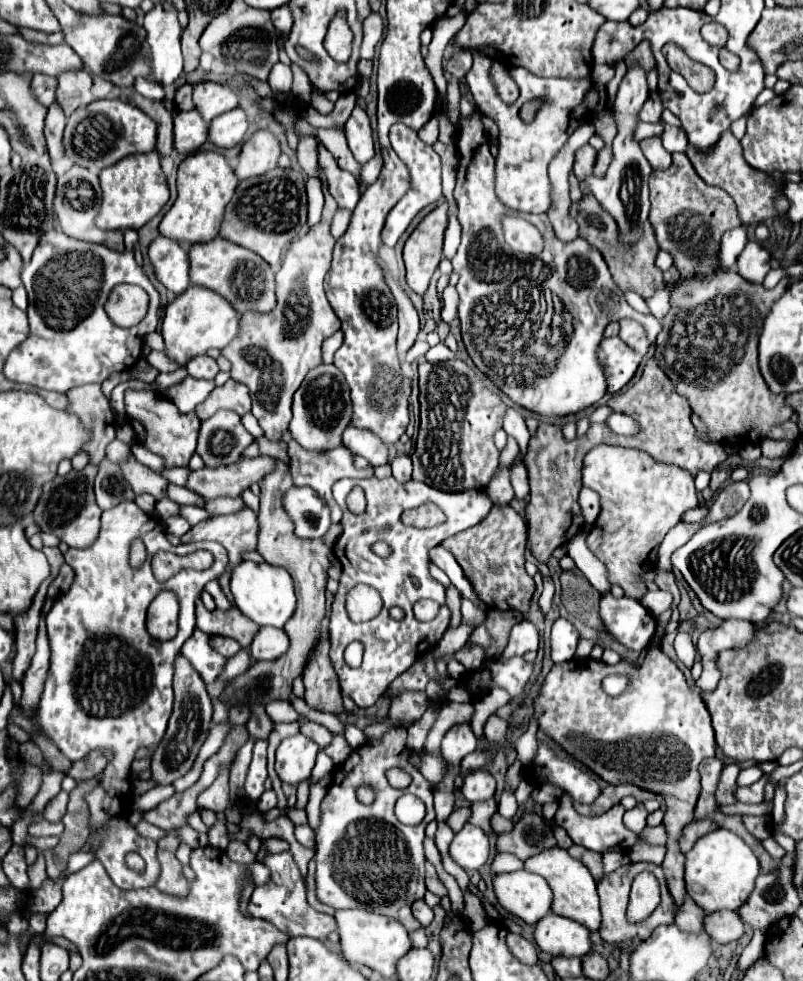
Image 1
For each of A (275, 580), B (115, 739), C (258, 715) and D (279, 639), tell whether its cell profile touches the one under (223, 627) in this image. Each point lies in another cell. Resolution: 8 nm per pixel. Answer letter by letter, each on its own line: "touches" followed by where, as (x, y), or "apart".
A: touches (246, 617)
B: touches (194, 611)
C: apart
D: touches (253, 637)

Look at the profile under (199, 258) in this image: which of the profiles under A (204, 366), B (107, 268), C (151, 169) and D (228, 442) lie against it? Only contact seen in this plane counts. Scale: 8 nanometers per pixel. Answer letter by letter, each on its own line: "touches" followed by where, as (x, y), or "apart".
A: apart
B: apart
C: apart
D: apart

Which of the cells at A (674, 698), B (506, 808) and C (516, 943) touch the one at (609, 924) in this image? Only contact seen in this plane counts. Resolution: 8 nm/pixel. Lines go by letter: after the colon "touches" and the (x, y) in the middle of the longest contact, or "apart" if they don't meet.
A: touches (667, 888)
B: apart
C: apart

